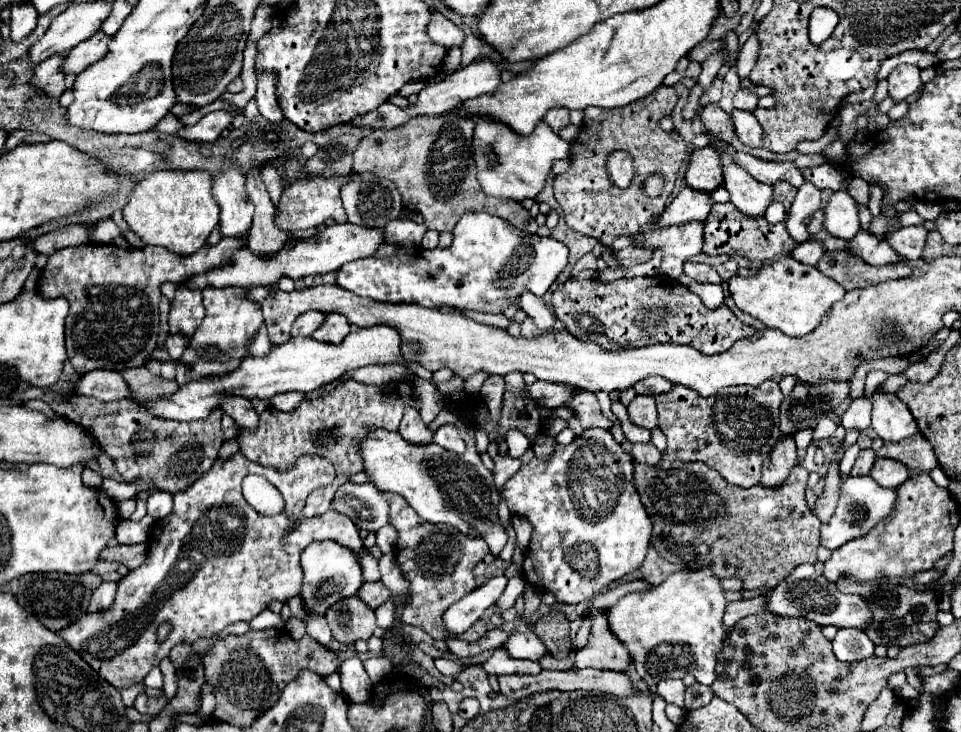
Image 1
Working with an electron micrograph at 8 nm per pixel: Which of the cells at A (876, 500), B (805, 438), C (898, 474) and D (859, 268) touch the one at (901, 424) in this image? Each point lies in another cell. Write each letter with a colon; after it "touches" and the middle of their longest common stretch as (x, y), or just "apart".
A: apart
B: apart
C: apart
D: apart

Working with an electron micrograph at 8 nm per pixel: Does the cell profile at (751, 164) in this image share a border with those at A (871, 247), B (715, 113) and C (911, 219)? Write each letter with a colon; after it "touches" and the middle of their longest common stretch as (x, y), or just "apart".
A: apart
B: touches (717, 136)
C: apart

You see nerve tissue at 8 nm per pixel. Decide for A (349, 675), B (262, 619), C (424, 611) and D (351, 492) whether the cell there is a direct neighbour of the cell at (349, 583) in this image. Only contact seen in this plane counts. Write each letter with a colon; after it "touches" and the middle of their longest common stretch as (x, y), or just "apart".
A: apart
B: apart
C: apart
D: apart

